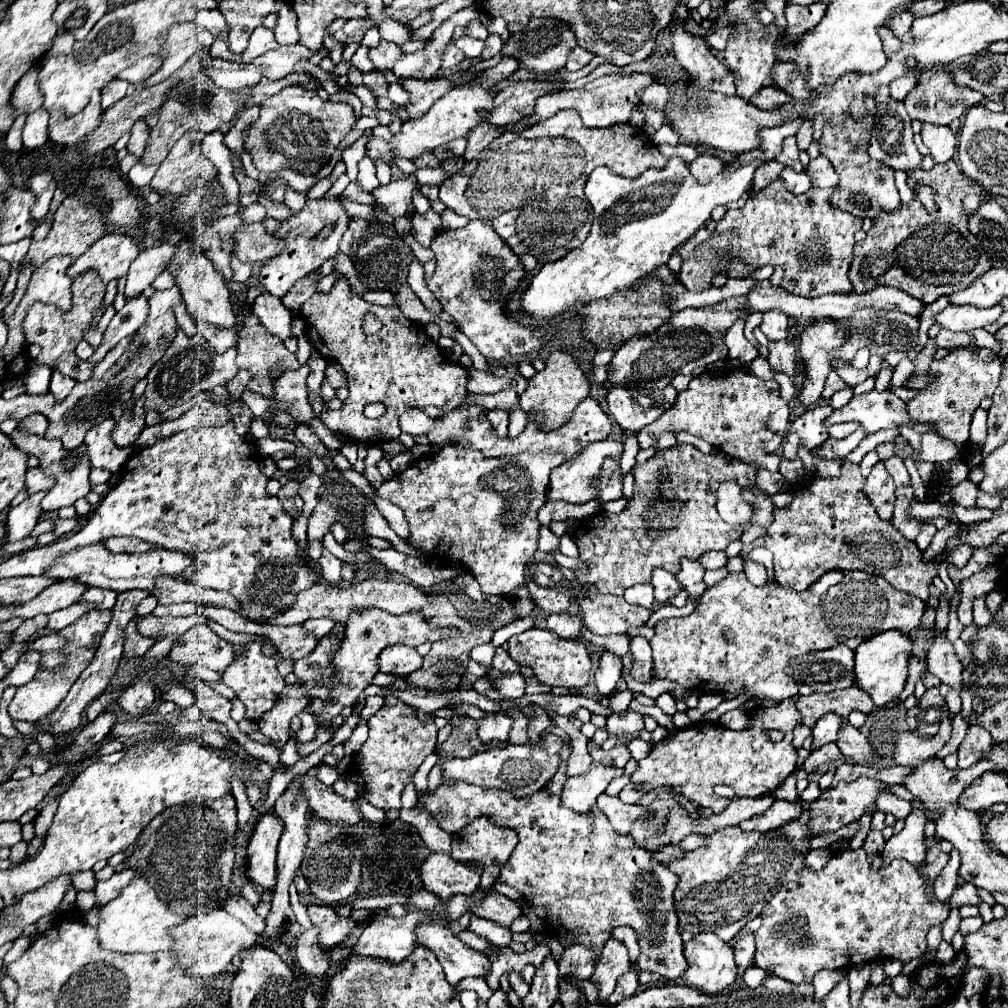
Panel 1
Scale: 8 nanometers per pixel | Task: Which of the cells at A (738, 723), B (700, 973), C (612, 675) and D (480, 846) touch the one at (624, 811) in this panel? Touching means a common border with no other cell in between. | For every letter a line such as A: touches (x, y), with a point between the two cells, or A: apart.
A: apart
B: apart
C: apart
D: apart

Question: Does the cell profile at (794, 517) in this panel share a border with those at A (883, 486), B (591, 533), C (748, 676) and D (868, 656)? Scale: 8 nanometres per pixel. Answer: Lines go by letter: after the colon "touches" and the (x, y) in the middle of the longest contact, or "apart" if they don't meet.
A: touches (871, 504)
B: touches (772, 518)
C: touches (849, 570)
D: apart

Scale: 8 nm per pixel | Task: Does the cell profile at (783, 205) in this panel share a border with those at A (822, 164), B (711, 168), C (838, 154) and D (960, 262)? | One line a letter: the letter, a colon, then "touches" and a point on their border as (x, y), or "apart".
A: touches (822, 188)
B: apart
C: touches (841, 208)
D: touches (849, 268)

